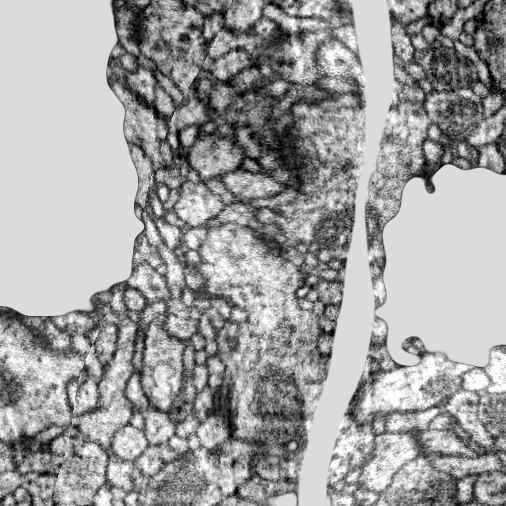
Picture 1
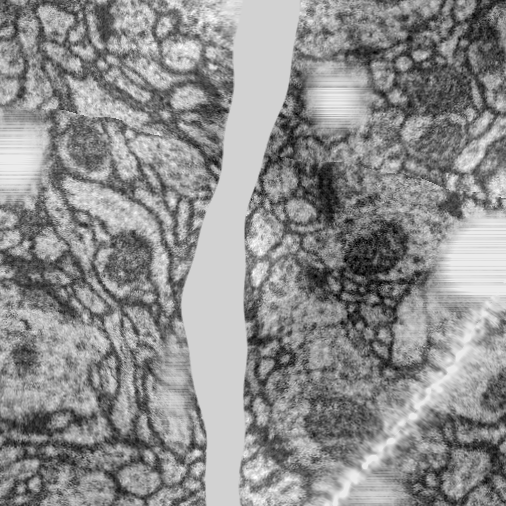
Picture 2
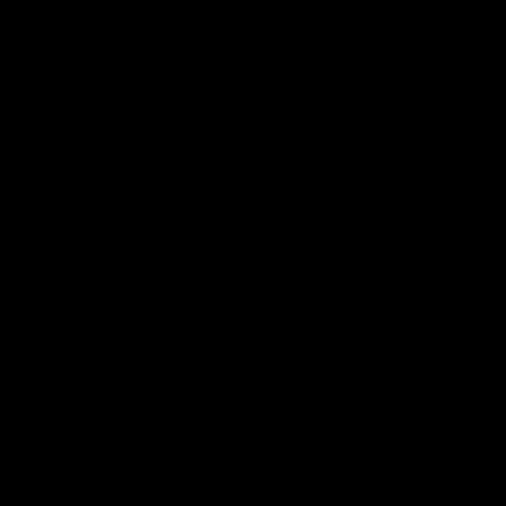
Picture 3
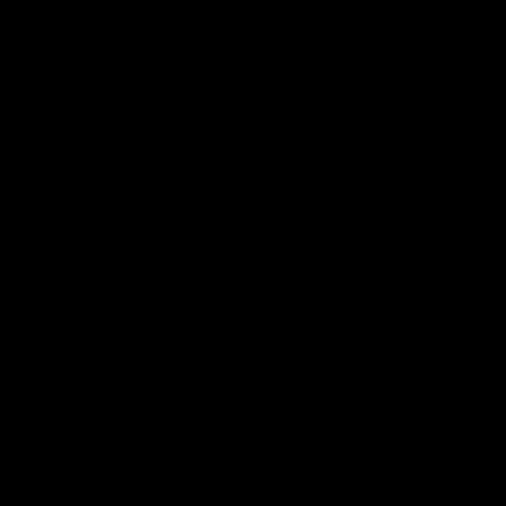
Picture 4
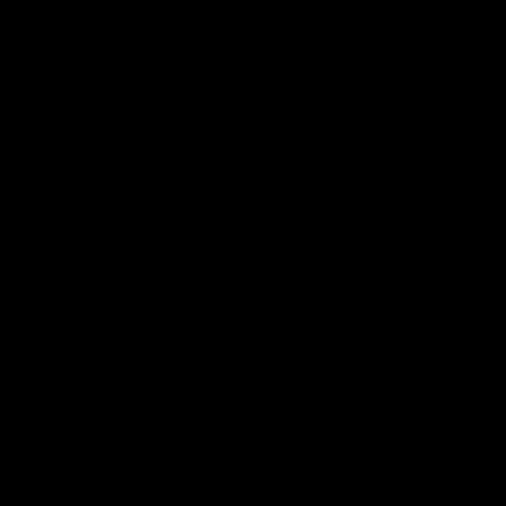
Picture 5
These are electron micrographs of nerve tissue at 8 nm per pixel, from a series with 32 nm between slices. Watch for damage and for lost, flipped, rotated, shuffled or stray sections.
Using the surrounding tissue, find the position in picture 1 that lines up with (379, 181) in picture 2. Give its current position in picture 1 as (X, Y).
(350, 144)

